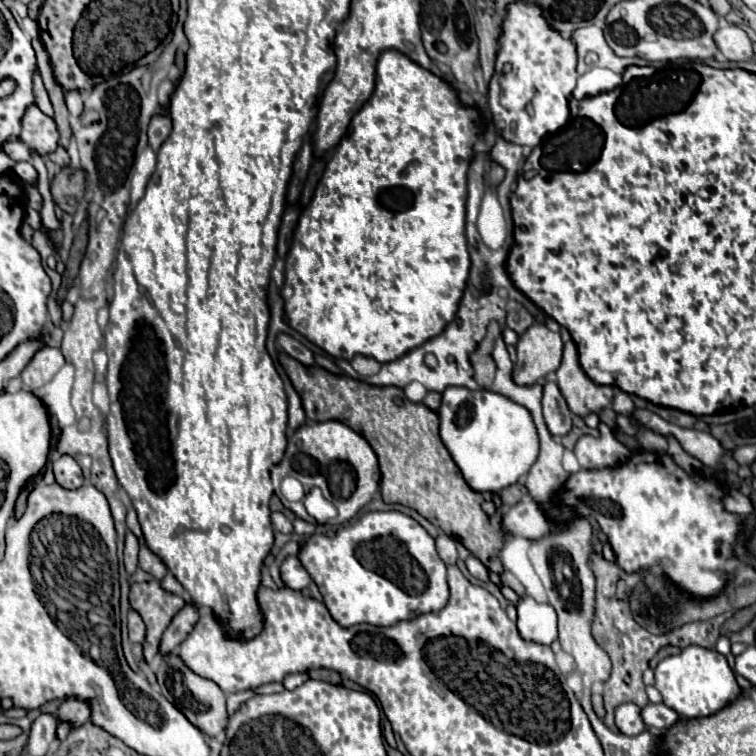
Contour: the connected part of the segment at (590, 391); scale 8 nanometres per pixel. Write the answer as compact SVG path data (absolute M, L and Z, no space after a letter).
M572 340L564 342L564 356L558 368L558 388L562 390L570 410L582 418L590 412L600 412L602 408L610 406L614 398L612 386L596 384L582 370L576 344Z

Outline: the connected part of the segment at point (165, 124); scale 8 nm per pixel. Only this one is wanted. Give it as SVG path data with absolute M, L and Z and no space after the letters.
M156 116L150 122L150 130L148 130L148 138L150 138L150 148L156 152L160 148L160 144L168 138L172 130L172 120L168 116Z

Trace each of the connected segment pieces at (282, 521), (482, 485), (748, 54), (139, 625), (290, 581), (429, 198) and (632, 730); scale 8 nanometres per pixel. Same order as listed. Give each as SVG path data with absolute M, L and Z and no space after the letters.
M272 512L272 524L284 534L292 534L292 522L282 512Z
M446 388L442 392L442 404L436 412L440 418L440 438L462 472L466 484L476 492L500 492L502 488L518 482L520 476L524 476L538 458L538 434L530 412L526 412L526 408L520 404L506 400L506 396L488 390Z
M726 24L726 26L718 28L714 34L714 42L716 42L718 50L726 56L726 60L744 62L744 60L750 60L754 56L752 42L740 26Z
M130 610L130 614L128 614L128 630L130 630L130 640L132 642L144 642L146 628L144 628L142 618L134 610Z
M288 556L288 558L282 562L282 566L280 566L280 576L282 576L282 582L284 582L288 588L292 588L292 590L302 590L302 588L306 588L306 586L312 582L310 574L304 570L304 566L302 566L300 560L298 560L298 556Z
M386 50L378 58L376 66L376 88L370 100L362 106L362 110L352 118L350 136L344 136L326 170L318 188L312 196L312 202L304 210L304 216L298 220L298 228L292 238L292 246L286 258L286 272L284 272L284 286L280 288L280 296L284 300L284 318L288 324L300 332L306 340L316 344L318 348L326 350L334 358L352 360L356 354L376 358L378 362L392 362L412 348L424 344L426 340L438 336L444 326L454 320L458 310L458 302L462 298L468 270L470 270L470 256L466 250L466 234L464 234L464 204L466 204L466 170L472 160L472 146L482 138L480 128L480 114L478 110L460 106L456 92L442 82L432 72L424 70L422 66L414 66L408 56L402 56L398 50Z
M620 704L616 710L614 710L614 720L616 720L616 726L622 734L628 734L628 736L636 736L638 732L642 732L646 726L642 724L642 718L638 716L638 706L636 704Z

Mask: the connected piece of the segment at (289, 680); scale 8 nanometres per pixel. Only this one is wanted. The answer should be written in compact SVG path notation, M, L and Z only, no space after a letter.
M307 672L290 674L290 676L286 676L284 678L283 685L286 689L293 690L302 685L309 678L310 677Z

